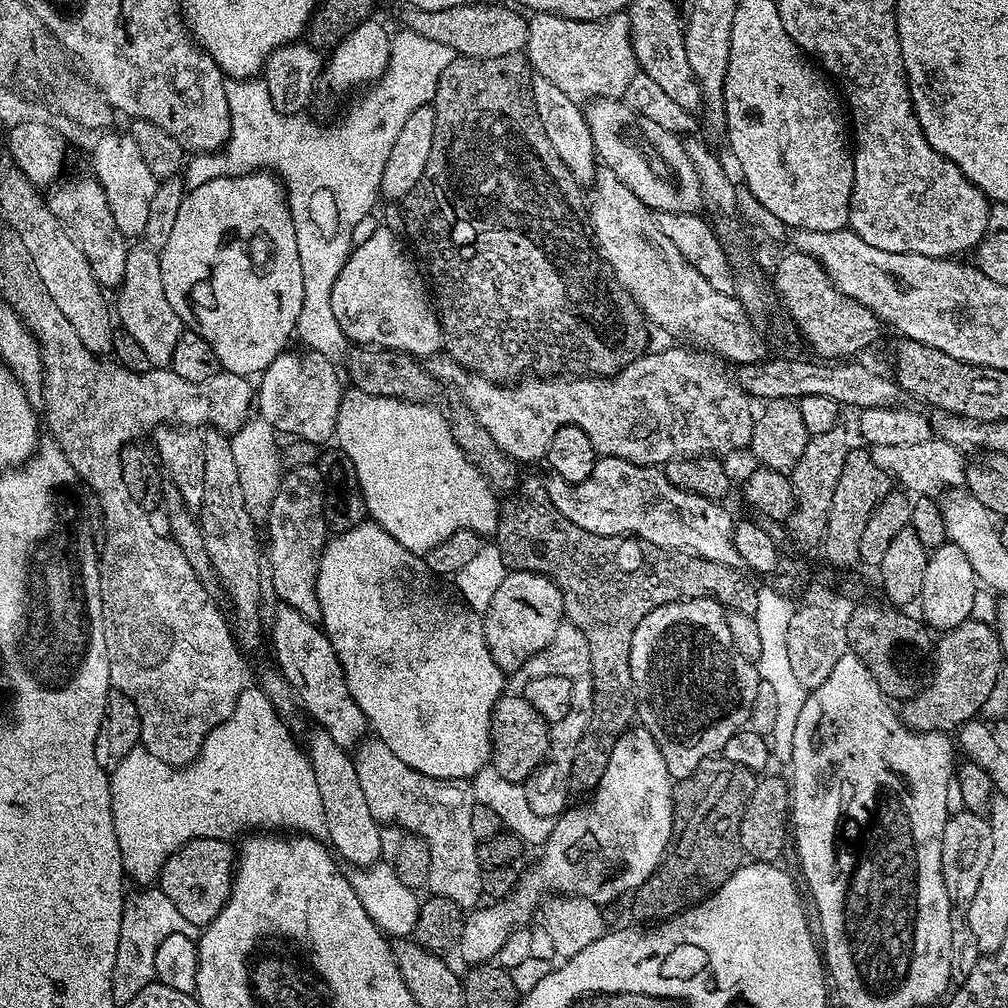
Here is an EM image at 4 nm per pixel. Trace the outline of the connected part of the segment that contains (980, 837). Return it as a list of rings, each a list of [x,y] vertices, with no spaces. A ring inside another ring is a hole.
[[[956,810],[949,815],[948,821],[944,824],[942,878],[946,886],[946,894],[952,903],[950,950],[952,951],[952,979],[956,982],[964,981],[970,974],[970,970],[974,970],[974,966],[979,962],[982,955],[978,950],[978,941],[975,940],[974,934],[970,934],[968,907],[970,906],[970,898],[974,898],[974,894],[978,890],[978,882],[982,879],[982,873],[986,870],[993,843],[994,834],[990,834],[990,822],[987,815],[979,812]]]

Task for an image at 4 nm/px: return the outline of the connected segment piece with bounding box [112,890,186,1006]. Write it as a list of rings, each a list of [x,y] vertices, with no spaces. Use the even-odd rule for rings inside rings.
[[[158,890],[136,891],[140,892],[129,891],[124,898],[120,923],[120,955],[114,958],[112,971],[112,1002],[116,1006],[130,1002],[130,998],[134,998],[138,990],[142,990],[147,984],[156,980],[152,963],[162,939],[175,932],[183,932],[186,928],[182,914],[178,914],[174,902],[170,902],[166,894]]]

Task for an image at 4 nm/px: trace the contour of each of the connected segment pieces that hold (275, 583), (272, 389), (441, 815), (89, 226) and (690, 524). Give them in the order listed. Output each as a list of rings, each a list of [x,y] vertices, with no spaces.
[[[316,464],[288,468],[280,477],[280,485],[272,499],[266,517],[266,576],[272,579],[272,592],[285,608],[298,610],[313,622],[319,621],[320,607],[316,597],[316,575],[320,555],[330,539],[330,529],[324,510],[326,507],[324,479]]]
[[[313,350],[292,351],[281,352],[258,377],[254,404],[259,419],[265,420],[277,433],[285,432],[288,438],[327,445],[336,435],[338,406],[346,391],[345,385],[340,385],[337,365],[322,354]]]
[[[365,738],[356,745],[354,759],[362,795],[370,805],[377,822],[384,820],[384,808],[392,808],[405,833],[421,836],[430,846],[430,874],[427,891],[433,896],[450,898],[459,908],[471,910],[484,896],[483,871],[478,862],[474,830],[470,830],[470,814],[477,803],[468,780],[430,778],[402,762],[386,742]]]
[[[87,175],[76,176],[68,181],[65,179],[47,193],[46,199],[54,218],[62,222],[66,234],[70,234],[78,250],[86,254],[86,262],[90,262],[90,270],[100,287],[105,290],[116,290],[119,289],[126,274],[126,258],[130,244],[122,234],[122,230],[118,230],[118,222],[114,222],[114,214],[110,214],[110,202],[106,202],[106,194],[102,186],[96,181],[95,175]]]
[[[600,456],[590,478],[568,484],[559,478],[547,481],[552,505],[574,526],[599,536],[634,536],[659,548],[685,552],[710,562],[740,568],[738,546],[734,546],[737,521],[723,503],[682,490],[670,483],[659,467],[635,465],[622,457]]]

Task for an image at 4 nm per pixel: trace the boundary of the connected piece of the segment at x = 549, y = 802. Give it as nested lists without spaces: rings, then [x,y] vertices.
[[[591,675],[579,676],[571,685],[573,695],[570,698],[570,711],[558,723],[551,725],[548,733],[548,759],[523,783],[531,810],[542,816],[557,817],[569,807],[570,762],[574,762],[574,750],[578,742],[582,742],[582,734],[586,734],[586,726],[590,726],[590,718],[594,714],[594,686]]]

